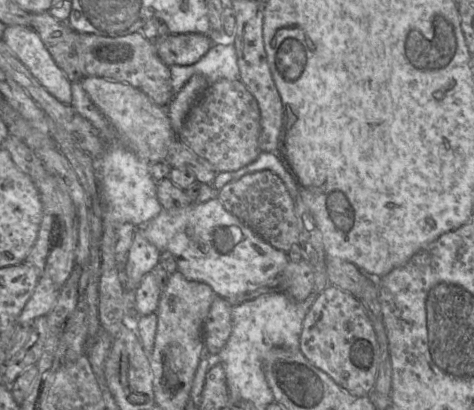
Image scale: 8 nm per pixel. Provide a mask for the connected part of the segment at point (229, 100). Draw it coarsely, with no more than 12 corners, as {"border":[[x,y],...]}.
{"border":[[240,80],[210,84],[177,138],[216,172],[259,156],[260,110]]}

